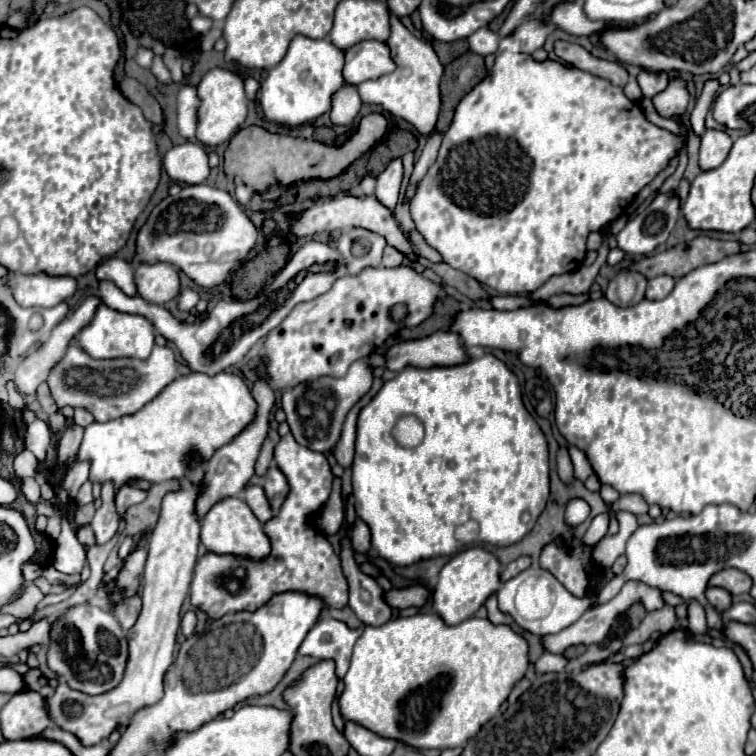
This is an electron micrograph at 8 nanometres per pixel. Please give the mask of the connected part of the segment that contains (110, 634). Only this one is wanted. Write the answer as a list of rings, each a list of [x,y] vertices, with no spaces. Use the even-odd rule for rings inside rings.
[[[78,604],[54,618],[48,646],[48,668],[62,676],[72,690],[90,696],[110,692],[122,682],[126,662],[126,636],[112,612],[92,604]]]

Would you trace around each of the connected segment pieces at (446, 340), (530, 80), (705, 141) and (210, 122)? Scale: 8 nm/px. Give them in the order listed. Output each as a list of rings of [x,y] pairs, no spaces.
[[[434,332],[420,340],[398,342],[386,352],[386,368],[400,372],[408,366],[434,368],[434,366],[456,366],[470,360],[462,338],[456,332]]]
[[[502,52],[496,56],[492,70],[458,102],[450,128],[442,136],[442,146],[436,162],[420,182],[416,196],[410,200],[410,214],[416,222],[416,230],[424,236],[426,244],[440,252],[442,260],[452,268],[462,270],[480,284],[494,288],[498,294],[532,294],[546,284],[554,274],[566,274],[576,270],[586,254],[586,238],[594,226],[608,226],[612,220],[622,216],[626,208],[634,202],[636,194],[650,184],[678,152],[680,140],[672,132],[654,126],[644,118],[644,112],[638,102],[626,98],[622,88],[616,88],[612,82],[592,76],[590,72],[562,64],[560,60],[534,60],[530,54]]]
[[[706,130],[700,142],[700,168],[714,170],[718,168],[732,148],[732,138],[720,130]]]
[[[214,68],[206,72],[198,84],[198,98],[200,106],[198,106],[196,138],[204,146],[218,146],[222,142],[228,142],[234,136],[234,132],[240,130],[248,114],[248,98],[244,94],[244,82],[240,80],[240,76],[224,68]]]

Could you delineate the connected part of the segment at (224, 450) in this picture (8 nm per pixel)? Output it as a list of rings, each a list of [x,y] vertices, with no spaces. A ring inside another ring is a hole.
[[[256,378],[256,382],[252,384],[252,396],[258,404],[258,414],[254,418],[254,422],[240,434],[236,436],[236,440],[232,440],[230,444],[218,448],[214,452],[214,456],[206,462],[204,466],[204,476],[200,478],[200,486],[202,486],[202,492],[200,496],[196,498],[196,516],[198,520],[204,518],[204,514],[220,500],[224,498],[230,498],[230,496],[240,496],[240,492],[244,490],[244,486],[248,484],[248,480],[254,476],[254,462],[256,462],[256,456],[258,456],[258,450],[268,434],[268,414],[272,412],[274,408],[274,390],[268,382],[264,382],[264,378]]]

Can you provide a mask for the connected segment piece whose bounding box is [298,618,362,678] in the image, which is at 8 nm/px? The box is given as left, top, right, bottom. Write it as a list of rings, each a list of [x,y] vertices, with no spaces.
[[[324,618],[314,624],[314,628],[308,632],[304,642],[298,648],[300,656],[316,656],[320,660],[334,660],[336,674],[344,678],[352,648],[356,640],[360,638],[362,628],[352,630],[344,622],[334,618]]]

